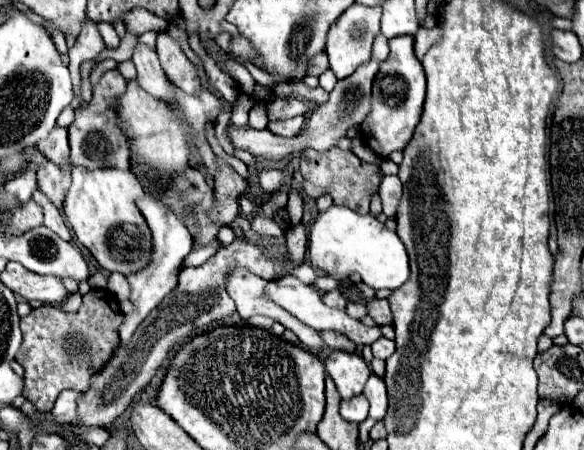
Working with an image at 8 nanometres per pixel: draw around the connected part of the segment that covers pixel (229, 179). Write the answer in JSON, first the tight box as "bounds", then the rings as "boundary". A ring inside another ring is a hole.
{"bounds":[214,162,248,226],"boundary":[[[220,162],[220,172],[216,176],[216,184],[214,184],[214,194],[216,194],[216,212],[214,218],[218,218],[224,226],[228,226],[236,216],[238,216],[238,196],[244,192],[244,188],[248,186],[246,180],[236,174],[228,164]]]}

